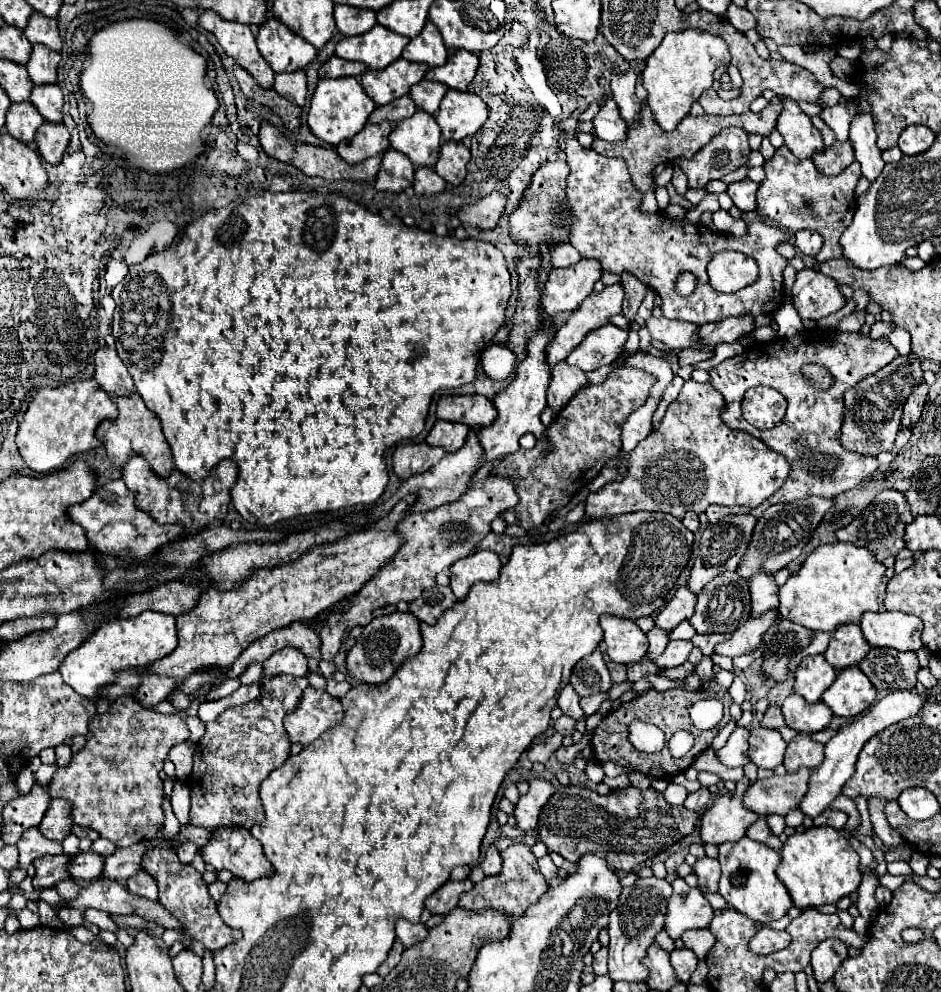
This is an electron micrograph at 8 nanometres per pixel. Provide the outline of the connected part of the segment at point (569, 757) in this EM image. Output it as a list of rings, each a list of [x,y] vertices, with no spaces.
[[[586,731],[578,743],[572,744],[572,746],[560,746],[560,748],[556,750],[556,758],[558,758],[562,764],[572,762],[572,760],[574,760],[574,756],[591,743],[591,739],[592,732]]]

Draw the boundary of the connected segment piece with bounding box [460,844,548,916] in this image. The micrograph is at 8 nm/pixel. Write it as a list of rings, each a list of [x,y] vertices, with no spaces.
[[[512,844],[502,854],[502,872],[496,876],[488,876],[478,882],[472,892],[460,896],[460,906],[468,910],[482,910],[482,908],[496,908],[510,916],[522,916],[530,904],[534,904],[546,890],[548,882],[538,870],[538,862],[526,844]]]

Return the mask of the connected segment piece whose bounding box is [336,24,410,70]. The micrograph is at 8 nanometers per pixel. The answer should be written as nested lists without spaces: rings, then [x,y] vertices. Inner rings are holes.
[[[376,24],[366,34],[340,40],[342,54],[338,54],[338,44],[336,44],[336,56],[344,60],[364,62],[372,70],[382,70],[400,58],[408,42],[410,38],[404,38],[402,34],[392,34],[392,30],[384,30],[384,26]],[[346,44],[348,48],[344,48]]]

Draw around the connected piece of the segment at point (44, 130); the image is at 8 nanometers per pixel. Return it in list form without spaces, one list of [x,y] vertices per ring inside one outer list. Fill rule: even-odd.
[[[44,122],[34,138],[40,156],[50,164],[58,164],[62,160],[62,154],[68,146],[68,140],[70,140],[70,132],[66,130],[66,126],[62,122],[58,122],[58,124]]]

